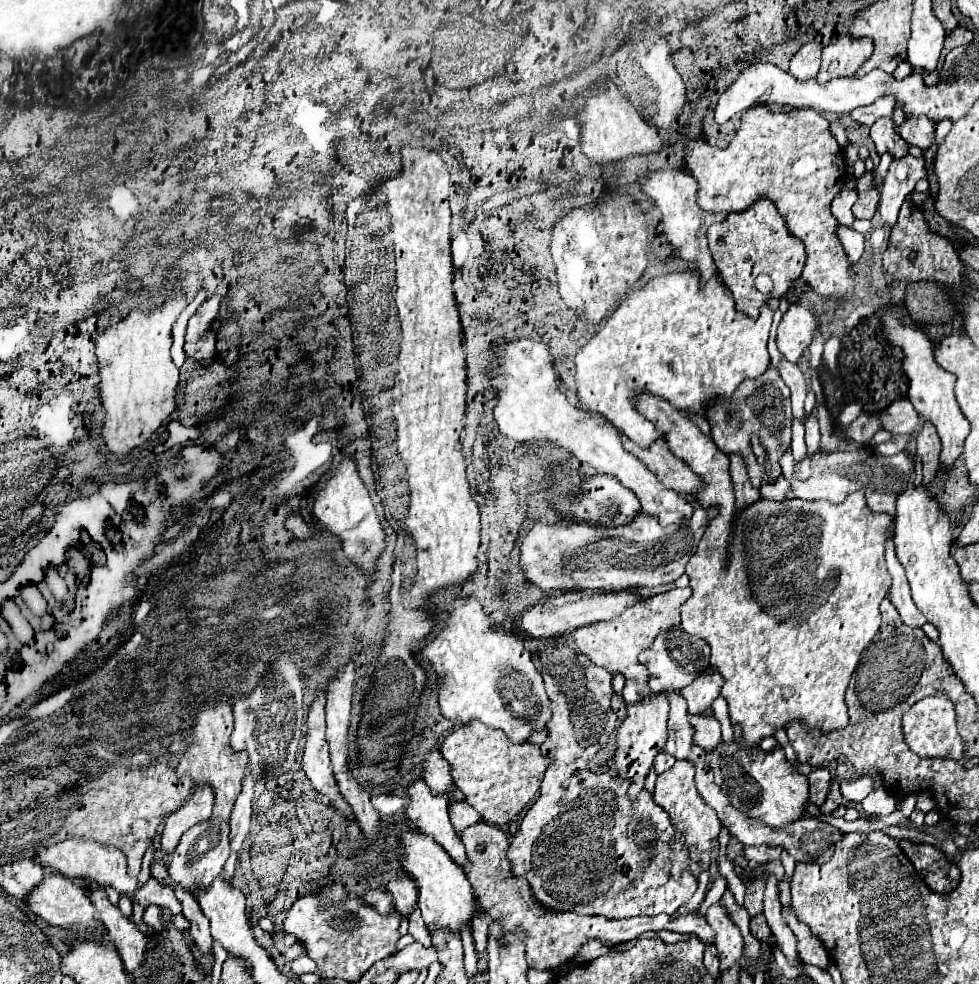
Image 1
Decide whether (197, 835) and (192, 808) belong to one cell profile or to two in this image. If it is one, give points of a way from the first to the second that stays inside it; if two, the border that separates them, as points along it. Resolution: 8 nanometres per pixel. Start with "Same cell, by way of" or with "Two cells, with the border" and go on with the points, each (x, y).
Two cells, with the border (167, 859), (180, 843), (180, 838), (182, 834), (186, 833), (186, 830), (200, 824), (200, 822), (206, 822), (211, 817)

